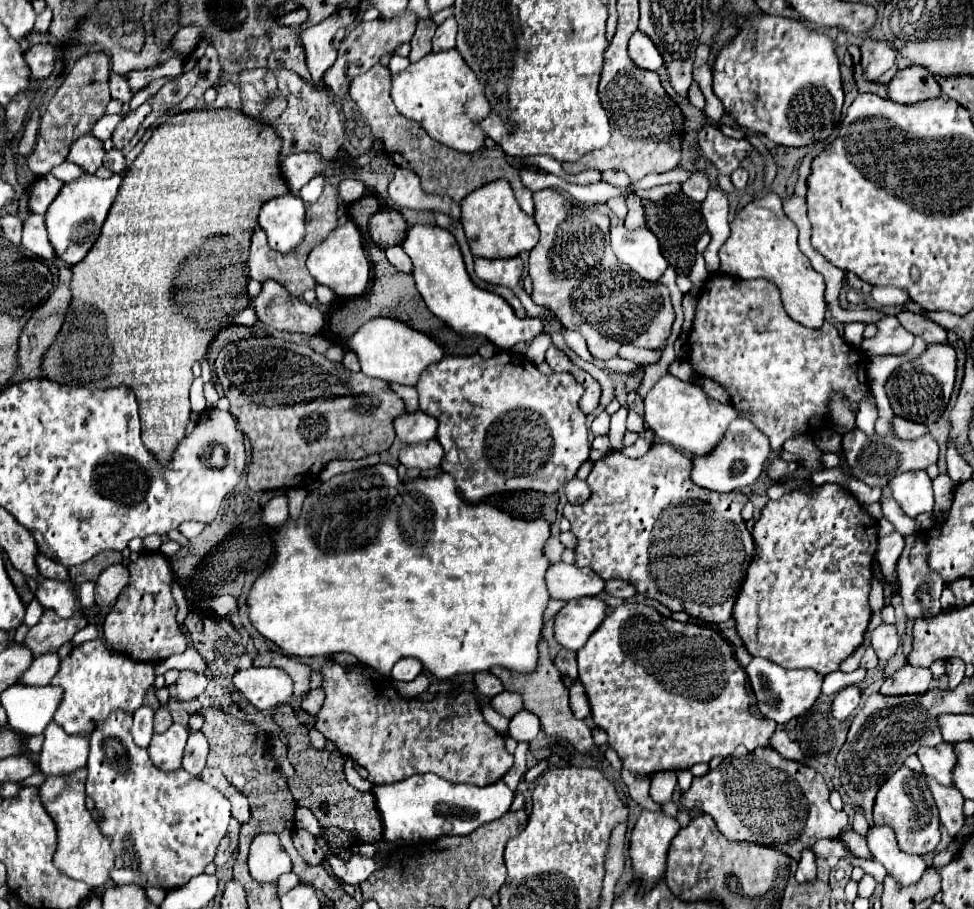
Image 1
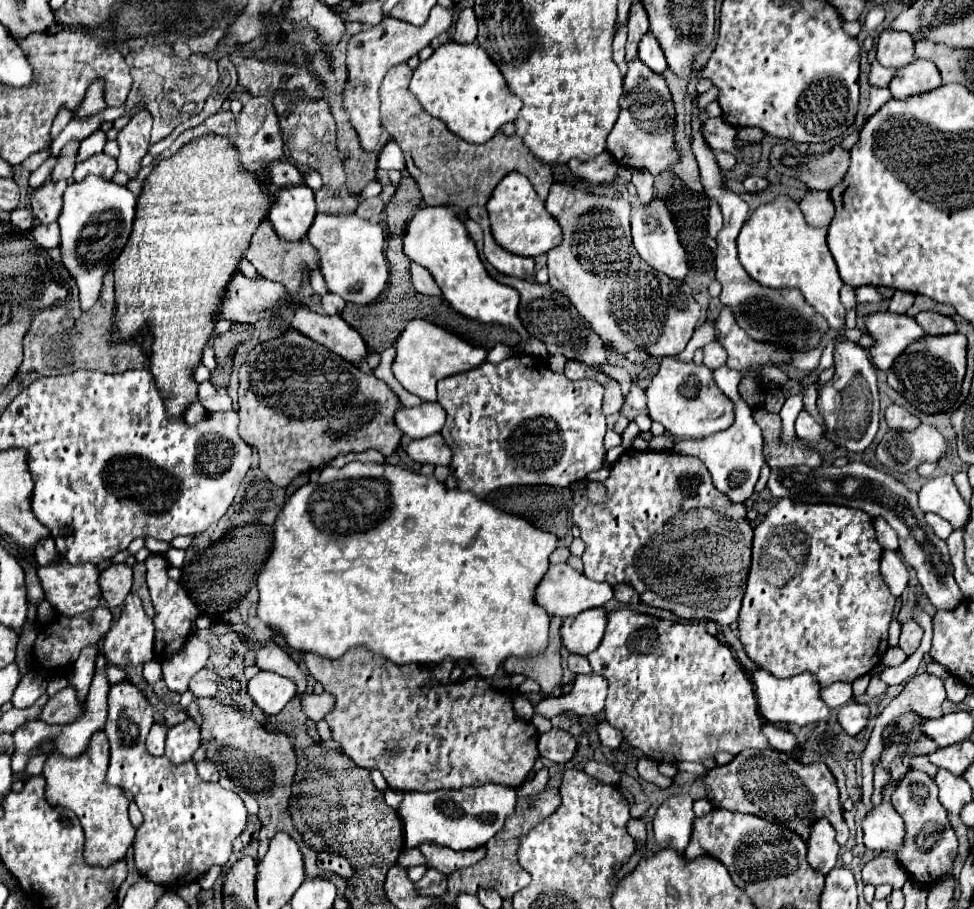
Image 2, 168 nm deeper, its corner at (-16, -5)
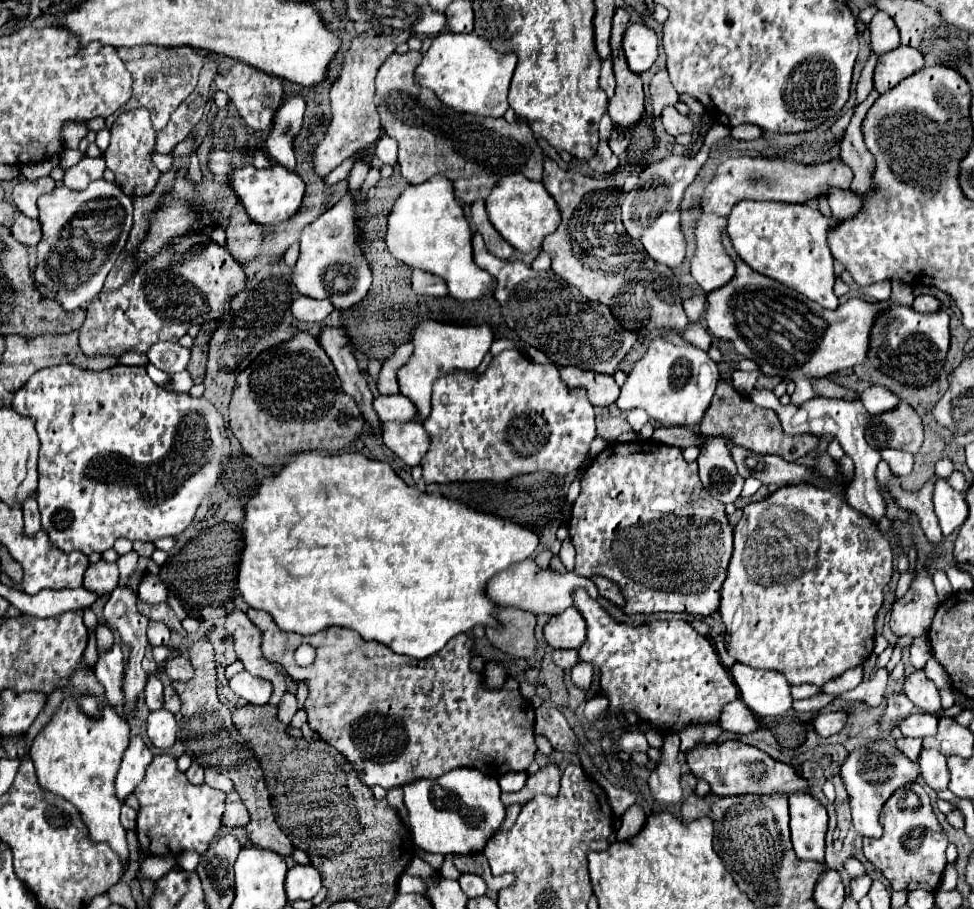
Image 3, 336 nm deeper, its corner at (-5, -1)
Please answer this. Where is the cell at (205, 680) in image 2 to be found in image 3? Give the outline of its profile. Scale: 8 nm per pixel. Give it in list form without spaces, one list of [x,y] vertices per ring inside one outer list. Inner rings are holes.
[[[179,655],[171,661],[165,663],[165,673],[171,681],[191,681],[193,679],[193,667],[191,661],[187,659],[187,655]]]

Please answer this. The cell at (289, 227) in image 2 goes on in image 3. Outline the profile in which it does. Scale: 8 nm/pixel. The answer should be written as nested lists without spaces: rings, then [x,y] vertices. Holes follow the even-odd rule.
[[[273,163],[271,169],[255,169],[255,167],[235,169],[233,175],[229,177],[229,183],[239,195],[247,215],[263,227],[277,227],[289,221],[299,211],[303,195],[305,195],[305,183],[301,181],[301,177],[295,175],[295,171],[283,169],[277,163]]]

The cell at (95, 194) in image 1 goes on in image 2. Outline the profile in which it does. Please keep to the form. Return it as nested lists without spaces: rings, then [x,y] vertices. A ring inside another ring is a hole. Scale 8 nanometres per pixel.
[[[88,175],[82,183],[72,183],[66,187],[62,197],[62,211],[58,217],[60,227],[60,259],[62,265],[70,271],[70,277],[76,281],[80,291],[80,309],[88,311],[100,297],[104,275],[110,273],[112,261],[118,257],[118,251],[112,247],[120,245],[124,249],[132,223],[136,215],[134,193],[124,185],[116,185],[112,181],[104,181],[102,177]],[[102,235],[114,235],[112,241],[102,241]]]

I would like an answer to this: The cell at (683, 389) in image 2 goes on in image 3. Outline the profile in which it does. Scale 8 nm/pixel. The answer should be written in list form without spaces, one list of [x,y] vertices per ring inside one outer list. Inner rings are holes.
[[[667,331],[657,335],[643,359],[637,361],[625,385],[621,387],[617,405],[619,409],[645,409],[651,419],[659,421],[665,427],[693,427],[699,425],[703,415],[707,413],[717,381],[719,371],[715,361],[711,361],[711,357],[707,355],[707,351],[701,351],[683,341],[681,333]]]

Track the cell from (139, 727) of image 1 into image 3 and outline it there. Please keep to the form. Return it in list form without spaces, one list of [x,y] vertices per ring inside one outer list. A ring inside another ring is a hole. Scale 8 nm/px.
[[[131,737],[115,781],[117,797],[121,801],[125,801],[129,793],[133,793],[133,785],[137,785],[137,781],[141,781],[141,777],[145,775],[145,765],[149,765],[151,757],[153,753],[145,745],[145,741],[141,737]]]

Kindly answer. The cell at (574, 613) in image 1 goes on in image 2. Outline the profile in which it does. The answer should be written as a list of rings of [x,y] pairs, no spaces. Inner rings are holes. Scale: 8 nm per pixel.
[[[588,609],[576,617],[566,617],[562,621],[562,643],[570,653],[588,655],[592,653],[606,629],[606,609]]]

